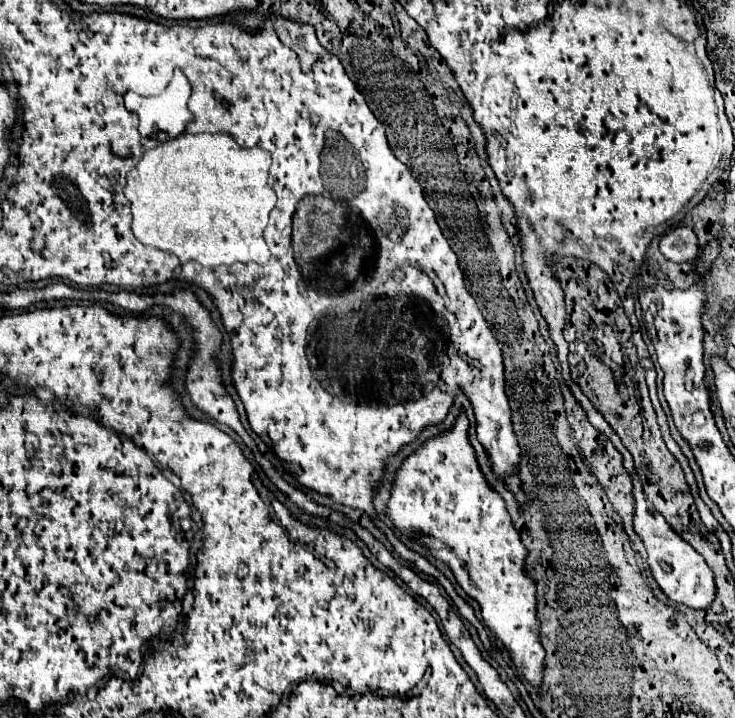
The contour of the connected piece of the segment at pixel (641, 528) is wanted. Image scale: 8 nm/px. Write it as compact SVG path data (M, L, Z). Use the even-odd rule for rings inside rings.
M635 473L631 475L631 479L633 479L633 499L635 499L633 529L645 545L645 551L649 555L647 563L651 567L657 585L675 603L683 603L693 609L707 609L713 603L713 595L715 595L715 579L711 569L707 567L703 557L689 543L685 543L659 513L651 511L651 507L643 497L641 479Z

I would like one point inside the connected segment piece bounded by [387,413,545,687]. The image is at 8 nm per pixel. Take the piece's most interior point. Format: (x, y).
(440, 491)

